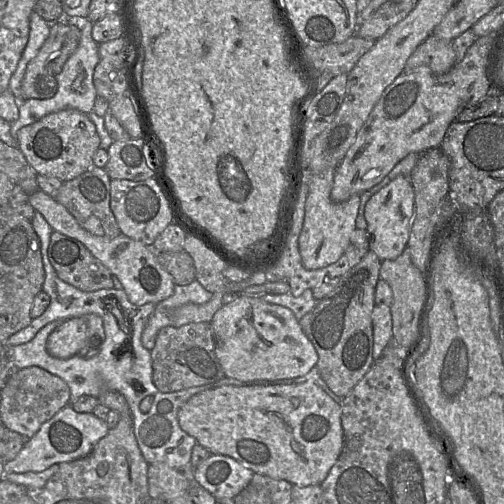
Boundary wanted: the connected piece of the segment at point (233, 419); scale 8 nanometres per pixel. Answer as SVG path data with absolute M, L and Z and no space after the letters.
M314 382L293 383L287 385L253 385L235 386L224 385L208 389L192 396L179 410L178 421L181 429L197 440L197 443L206 448L211 454L220 454L232 457L245 468L254 473L262 474L273 479L286 480L292 485L300 487L320 485L327 477L330 469L337 461L344 443L341 425L341 405L331 399L326 392Z

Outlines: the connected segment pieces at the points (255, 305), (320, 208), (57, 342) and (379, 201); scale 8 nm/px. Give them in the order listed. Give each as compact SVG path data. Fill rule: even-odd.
M240 295L229 304L224 304L210 322L216 346L215 355L225 376L242 382L253 380L280 380L297 378L307 374L318 361L317 351L304 333L299 320L285 306L270 304L261 298Z
M326 168L320 173L307 173L309 193L305 204L305 217L298 239L302 263L308 270L315 270L335 263L345 253L351 234L356 229L356 218L361 194L354 194L343 202L331 199L336 168Z
M84 317L64 320L47 338L46 349L56 358L66 359L77 355L86 339L87 325Z
M398 176L377 191L366 203L364 215L370 250L381 261L393 260L400 256L407 247L410 222L414 215L414 191L409 176Z

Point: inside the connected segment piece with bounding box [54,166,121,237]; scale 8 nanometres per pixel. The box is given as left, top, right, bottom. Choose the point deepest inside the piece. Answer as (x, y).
(87, 197)

